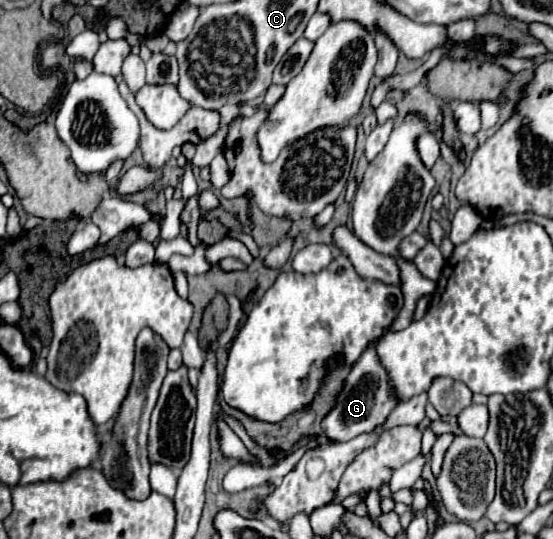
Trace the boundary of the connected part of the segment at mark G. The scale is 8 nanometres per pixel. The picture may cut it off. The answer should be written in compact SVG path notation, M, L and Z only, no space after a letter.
M372 341L366 351L360 355L360 359L352 365L352 371L350 375L346 377L344 381L344 387L342 391L338 393L336 397L336 403L334 407L330 409L330 413L320 421L320 427L322 427L322 433L332 441L332 443L346 443L362 433L370 433L378 427L382 427L390 415L390 411L398 405L398 399L394 399L394 395L390 395L390 383L386 383L386 371L382 371L382 363L378 363L378 359L374 359L374 343L378 341Z

